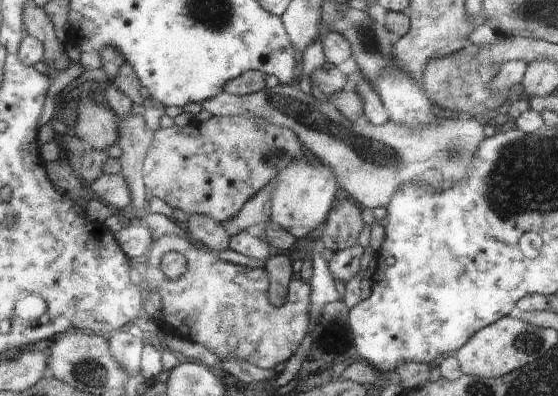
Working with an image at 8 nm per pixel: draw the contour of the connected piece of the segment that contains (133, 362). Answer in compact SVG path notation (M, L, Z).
M129 329L121 330L121 333L112 335L109 338L113 357L117 363L121 363L121 369L131 376L135 376L140 371L140 361L142 358L142 347L144 343L137 336L133 336Z

